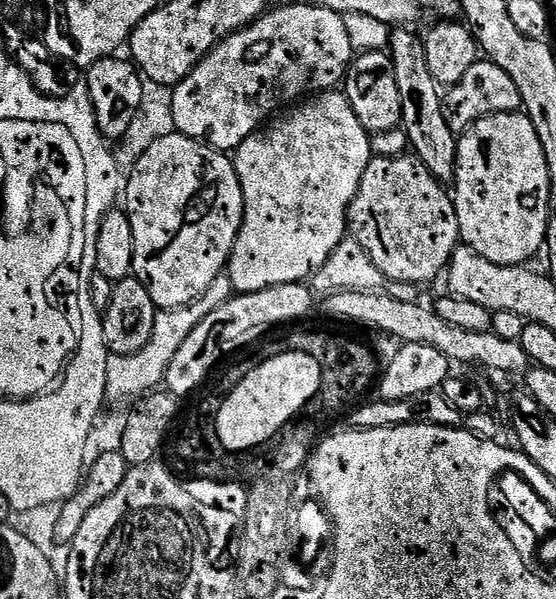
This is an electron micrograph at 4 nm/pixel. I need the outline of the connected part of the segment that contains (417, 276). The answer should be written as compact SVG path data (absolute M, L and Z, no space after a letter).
M402 154L400 156L376 156L372 155L369 166L361 178L361 186L355 195L355 201L352 202L349 209L349 220L352 225L360 224L361 227L353 232L354 239L362 246L364 253L388 276L391 280L400 280L403 284L423 284L426 280L431 280L439 271L441 273L448 267L448 264L456 255L455 247L461 244L461 229L459 227L459 215L455 209L455 201L452 193L447 192L439 185L440 177L433 174L414 154Z

